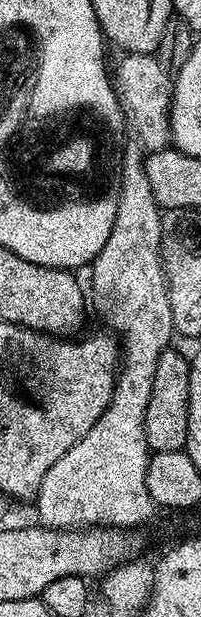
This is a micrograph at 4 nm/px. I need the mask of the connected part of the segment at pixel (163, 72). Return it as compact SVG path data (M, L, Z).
M124 54L121 59L116 70L114 66L114 85L127 121L136 129L135 137L145 151L169 149L173 83L170 71L156 54Z

